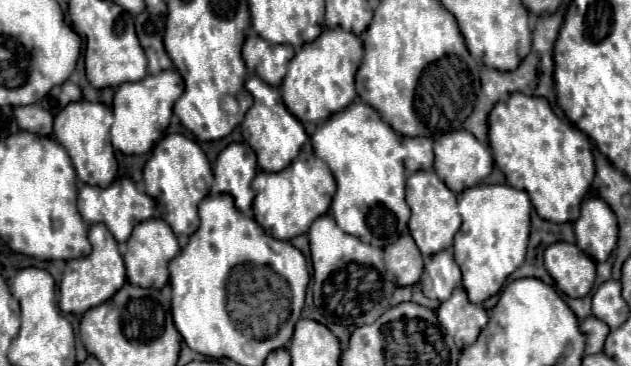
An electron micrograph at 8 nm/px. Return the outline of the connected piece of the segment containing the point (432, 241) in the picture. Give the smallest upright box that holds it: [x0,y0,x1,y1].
[406,171,460,255]

